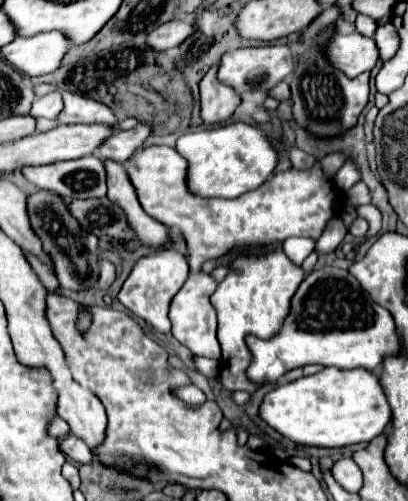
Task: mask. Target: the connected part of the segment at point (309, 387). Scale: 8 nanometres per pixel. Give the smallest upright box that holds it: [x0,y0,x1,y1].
[259,368,391,448]

